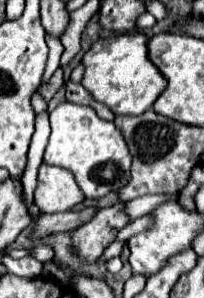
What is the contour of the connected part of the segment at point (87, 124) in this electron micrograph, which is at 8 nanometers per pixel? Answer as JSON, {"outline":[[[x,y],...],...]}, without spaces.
{"outline":[[[61,103],[51,113],[51,137],[45,149],[43,161],[49,165],[59,165],[71,169],[75,175],[77,185],[85,193],[87,199],[101,199],[107,193],[117,193],[129,181],[131,171],[131,157],[129,147],[113,121],[99,119],[91,107],[75,105],[75,103]]]}

